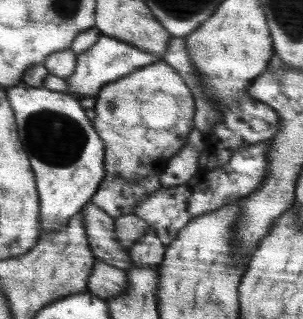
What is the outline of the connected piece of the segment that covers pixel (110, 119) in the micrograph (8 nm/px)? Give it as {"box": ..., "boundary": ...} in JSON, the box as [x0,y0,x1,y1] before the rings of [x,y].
{"box":[93,60,196,183],"boundary":[[[162,60],[148,65],[146,69],[138,69],[138,73],[133,71],[112,84],[106,84],[98,92],[93,110],[96,110],[93,126],[105,142],[106,174],[134,183],[156,175],[156,167],[164,167],[181,152],[189,142],[189,133],[196,127],[196,99],[192,90],[181,73]]]}

